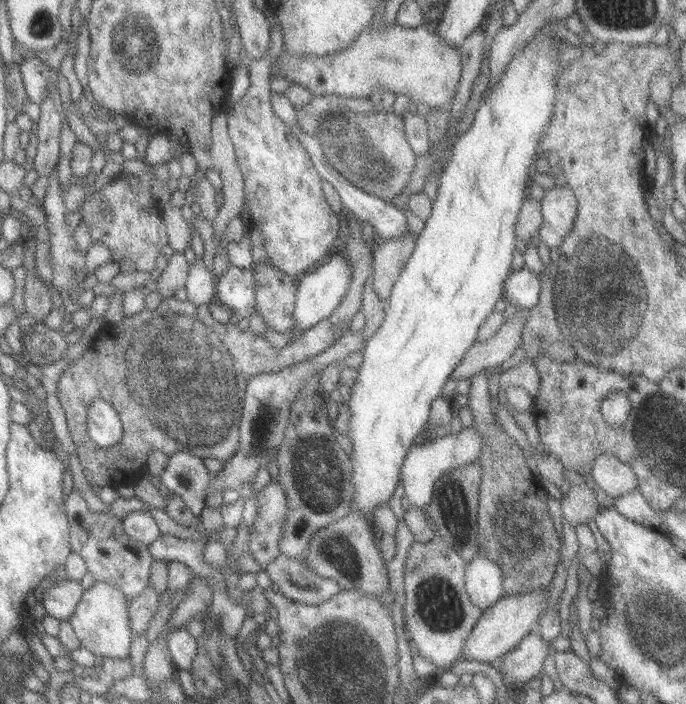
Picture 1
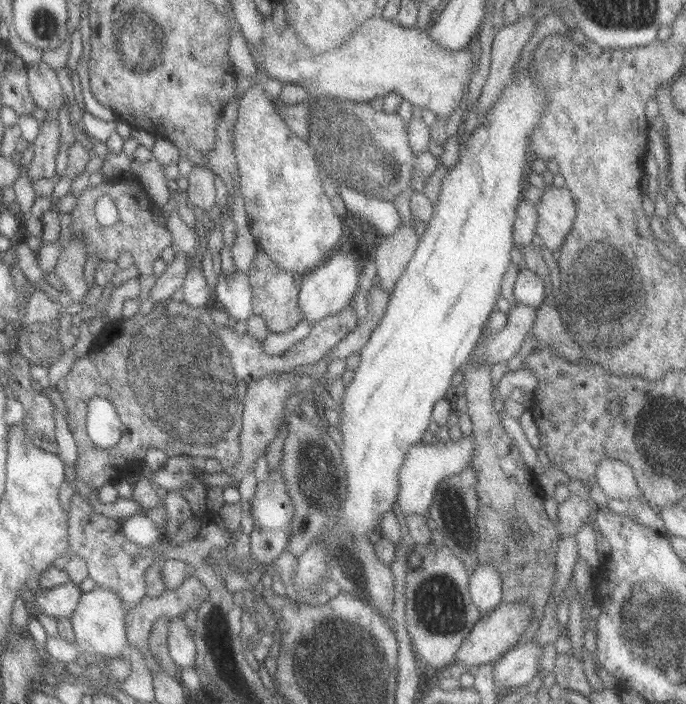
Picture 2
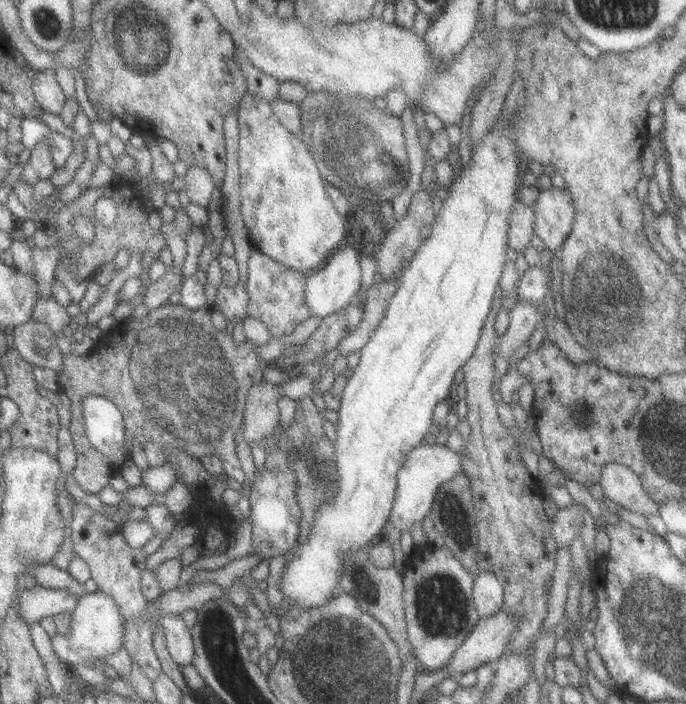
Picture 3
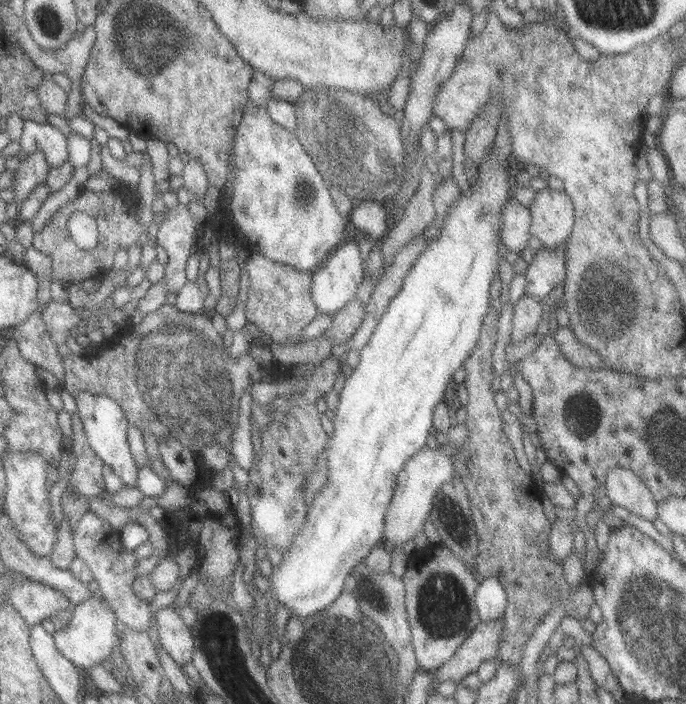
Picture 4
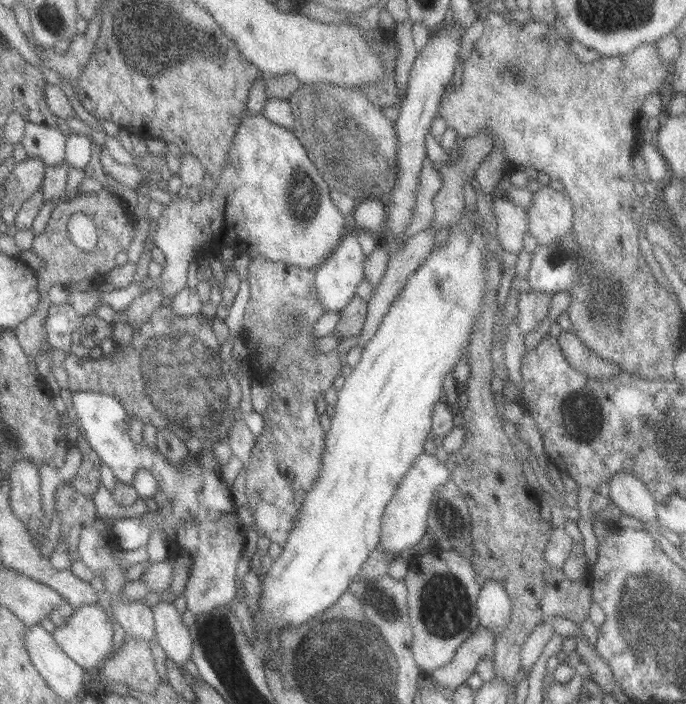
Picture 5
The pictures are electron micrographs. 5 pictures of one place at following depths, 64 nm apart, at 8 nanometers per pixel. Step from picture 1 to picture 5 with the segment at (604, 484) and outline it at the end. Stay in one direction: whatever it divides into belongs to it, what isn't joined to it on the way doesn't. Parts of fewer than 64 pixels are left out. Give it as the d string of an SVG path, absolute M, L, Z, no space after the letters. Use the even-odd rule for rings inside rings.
M617 472L606 483L609 486L607 499L617 506L621 514L635 518L639 523L654 523L656 502L635 476Z

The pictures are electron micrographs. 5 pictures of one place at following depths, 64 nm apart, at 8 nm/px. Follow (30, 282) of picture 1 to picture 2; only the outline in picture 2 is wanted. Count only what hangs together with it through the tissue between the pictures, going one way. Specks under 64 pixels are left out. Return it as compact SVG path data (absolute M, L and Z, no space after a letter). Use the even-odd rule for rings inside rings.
M36 288L27 295L21 325L31 323L47 323L57 320L61 316L61 307L58 302L51 301L43 291Z

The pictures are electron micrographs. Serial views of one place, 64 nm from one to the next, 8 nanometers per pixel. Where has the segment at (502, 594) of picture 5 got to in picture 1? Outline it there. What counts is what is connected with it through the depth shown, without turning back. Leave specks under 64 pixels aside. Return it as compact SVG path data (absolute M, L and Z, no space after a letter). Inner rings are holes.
M475 554L465 563L463 584L471 604L483 611L502 596L501 569L492 560Z

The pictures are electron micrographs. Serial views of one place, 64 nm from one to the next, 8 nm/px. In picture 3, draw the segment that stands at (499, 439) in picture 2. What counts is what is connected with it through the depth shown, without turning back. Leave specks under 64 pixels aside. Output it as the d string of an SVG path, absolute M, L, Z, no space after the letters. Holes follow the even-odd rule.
M495 288L493 302L491 302L489 314L483 322L478 341L476 342L472 355L461 365L463 372L463 386L465 386L465 400L467 403L466 422L470 434L467 441L462 445L461 473L469 480L469 491L473 497L473 520L477 528L477 568L478 571L489 571L493 573L501 583L503 590L502 608L507 615L515 619L515 628L507 638L505 653L519 653L527 649L534 640L546 615L547 595L551 584L552 574L555 570L556 543L551 535L551 521L543 512L543 500L545 495L535 480L526 470L518 448L511 433L499 420L496 412L496 402L492 398L493 391L493 345L497 334L493 326L495 315L501 312L503 292Z

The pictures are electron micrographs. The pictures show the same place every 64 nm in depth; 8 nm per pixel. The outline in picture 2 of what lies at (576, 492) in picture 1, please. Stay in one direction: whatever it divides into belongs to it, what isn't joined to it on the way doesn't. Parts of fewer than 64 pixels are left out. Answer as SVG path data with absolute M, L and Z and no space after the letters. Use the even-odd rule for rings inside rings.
M570 494L567 499L557 505L556 520L559 523L557 524L556 531L559 538L562 536L573 536L582 524L587 522L587 516L589 516L589 502L587 502L587 499L579 495Z

